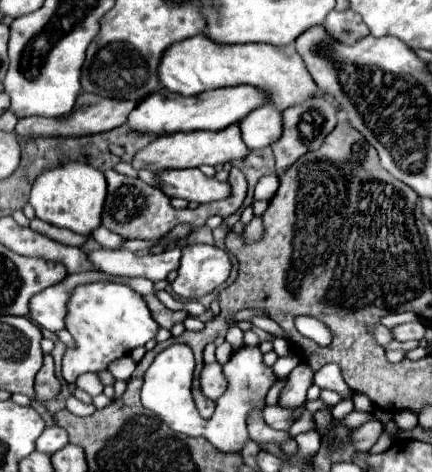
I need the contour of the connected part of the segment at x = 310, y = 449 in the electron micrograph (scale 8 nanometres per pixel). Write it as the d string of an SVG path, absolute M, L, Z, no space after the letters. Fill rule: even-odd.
M302 432L296 436L295 441L300 448L300 454L316 454L320 448L320 434Z

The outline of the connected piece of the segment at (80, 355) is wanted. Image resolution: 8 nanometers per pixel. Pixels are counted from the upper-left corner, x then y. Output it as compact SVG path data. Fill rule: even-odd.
M98 280L74 288L74 294L68 302L66 330L72 334L74 346L64 354L62 376L66 382L76 382L80 374L104 370L116 358L130 354L138 346L144 346L156 336L158 324L154 322L144 298L130 286L112 280Z

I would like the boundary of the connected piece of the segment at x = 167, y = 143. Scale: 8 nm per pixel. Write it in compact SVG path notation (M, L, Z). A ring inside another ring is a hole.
M238 124L228 126L220 132L208 132L208 130L196 130L190 134L176 132L172 136L160 136L154 142L150 142L146 148L142 148L134 158L132 158L132 168L134 170L152 170L156 174L166 172L166 170L180 170L180 168L198 168L202 164L216 166L216 164L226 164L236 158L244 158L248 154L248 146L242 142Z

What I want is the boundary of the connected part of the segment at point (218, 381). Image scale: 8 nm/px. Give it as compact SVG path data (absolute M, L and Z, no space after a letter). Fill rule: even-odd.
M218 362L214 364L206 364L202 368L202 374L200 374L200 388L202 388L202 394L210 400L216 400L218 396L224 394L226 390L226 378L222 374L222 366Z

